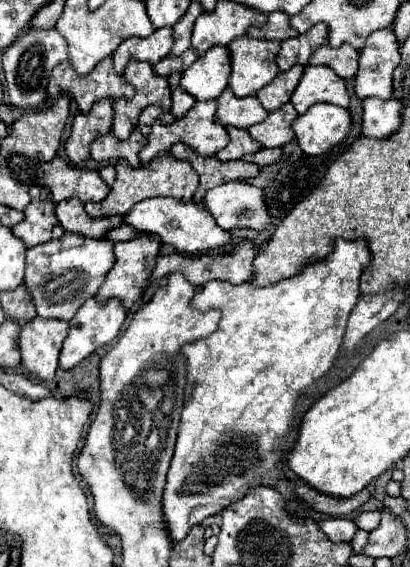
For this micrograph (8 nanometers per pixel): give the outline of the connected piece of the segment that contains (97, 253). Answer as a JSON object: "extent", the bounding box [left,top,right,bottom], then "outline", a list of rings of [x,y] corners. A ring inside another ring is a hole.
{"extent":[24,233,114,321],"outline":[[[64,233],[56,241],[36,245],[26,251],[26,277],[24,287],[30,291],[36,305],[36,313],[42,319],[70,321],[76,309],[104,283],[108,271],[114,265],[112,241],[92,241],[88,237],[76,237]]]}

